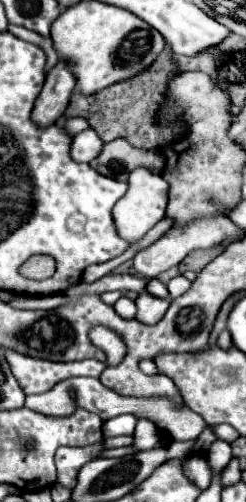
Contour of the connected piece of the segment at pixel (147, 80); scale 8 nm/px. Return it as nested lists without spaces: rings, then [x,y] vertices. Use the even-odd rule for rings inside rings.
[[[165,50],[159,56],[159,62],[155,62],[155,66],[147,70],[147,74],[139,74],[139,78],[131,78],[131,82],[119,82],[115,86],[109,86],[107,90],[101,90],[99,94],[93,94],[91,98],[73,92],[63,118],[75,118],[75,116],[85,118],[89,122],[89,128],[93,128],[103,142],[123,138],[135,148],[143,148],[143,150],[159,148],[175,140],[183,132],[181,128],[167,130],[155,124],[155,114],[159,110],[159,104],[163,102],[163,92],[167,86],[167,78],[171,78],[171,74],[177,74],[177,70],[175,64],[171,62],[171,52]]]

